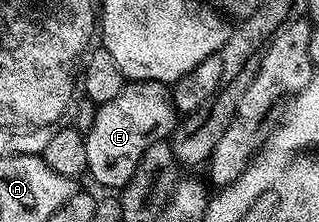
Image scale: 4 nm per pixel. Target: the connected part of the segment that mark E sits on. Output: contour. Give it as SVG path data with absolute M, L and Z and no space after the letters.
M128 81L123 91L113 100L98 103L93 120L93 128L85 136L85 156L87 157L87 174L99 186L108 186L109 189L118 191L127 185L127 181L137 172L137 164L141 156L154 142L162 142L172 137L177 126L177 111L175 102L171 99L171 90L162 82L132 82Z

